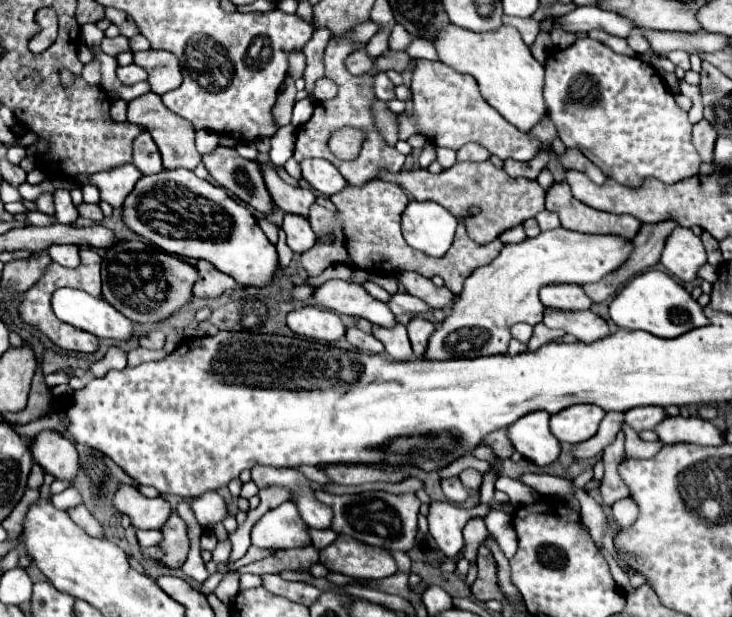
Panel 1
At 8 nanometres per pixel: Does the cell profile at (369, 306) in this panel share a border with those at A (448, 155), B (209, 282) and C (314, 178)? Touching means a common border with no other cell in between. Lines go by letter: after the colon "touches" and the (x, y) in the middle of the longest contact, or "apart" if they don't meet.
A: apart
B: apart
C: apart

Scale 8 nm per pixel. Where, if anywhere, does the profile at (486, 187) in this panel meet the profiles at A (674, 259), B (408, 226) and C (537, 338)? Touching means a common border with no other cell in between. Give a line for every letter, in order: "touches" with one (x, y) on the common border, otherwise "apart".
A: apart
B: touches (438, 204)
C: apart

